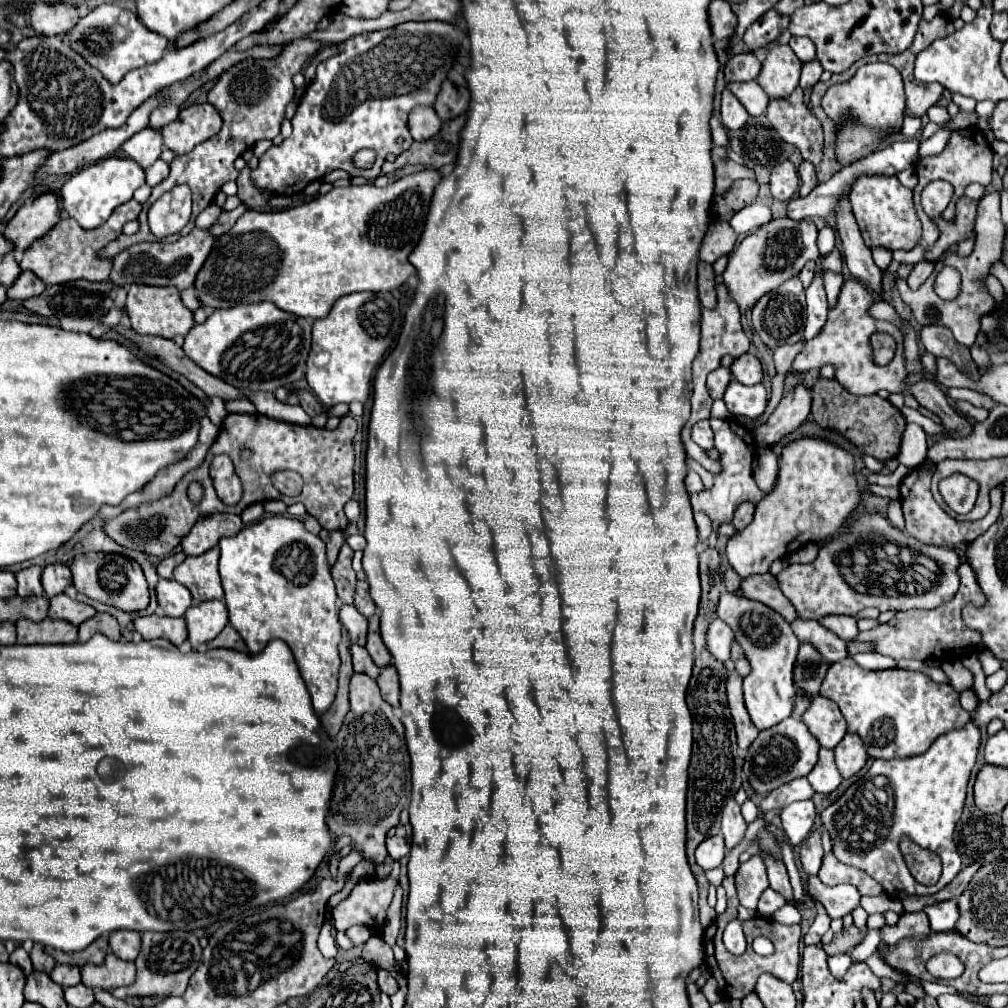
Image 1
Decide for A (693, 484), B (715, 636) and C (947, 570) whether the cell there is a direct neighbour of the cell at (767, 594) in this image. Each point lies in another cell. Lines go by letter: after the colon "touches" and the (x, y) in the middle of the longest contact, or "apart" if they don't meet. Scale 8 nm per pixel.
A: apart
B: apart
C: touches (787, 598)

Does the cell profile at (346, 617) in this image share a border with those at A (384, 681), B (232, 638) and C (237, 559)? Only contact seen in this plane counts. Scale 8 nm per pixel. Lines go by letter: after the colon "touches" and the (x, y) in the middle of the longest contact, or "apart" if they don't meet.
A: apart
B: apart
C: touches (338, 615)

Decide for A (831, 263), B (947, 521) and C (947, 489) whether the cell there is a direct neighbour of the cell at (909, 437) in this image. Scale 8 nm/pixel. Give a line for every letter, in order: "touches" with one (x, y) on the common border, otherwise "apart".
A: apart
B: touches (918, 465)
C: apart

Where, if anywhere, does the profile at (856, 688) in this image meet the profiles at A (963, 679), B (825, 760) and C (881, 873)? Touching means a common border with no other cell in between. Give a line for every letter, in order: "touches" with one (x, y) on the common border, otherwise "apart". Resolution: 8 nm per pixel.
A: touches (954, 688)
B: apart
C: touches (927, 748)

